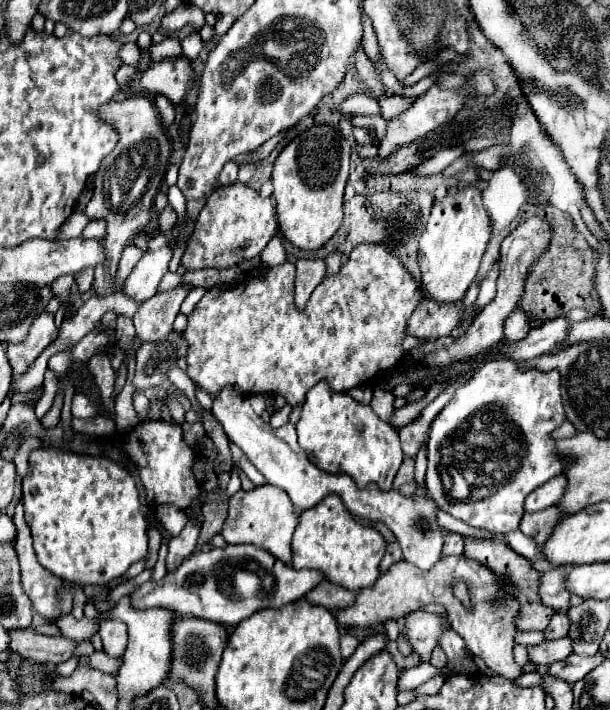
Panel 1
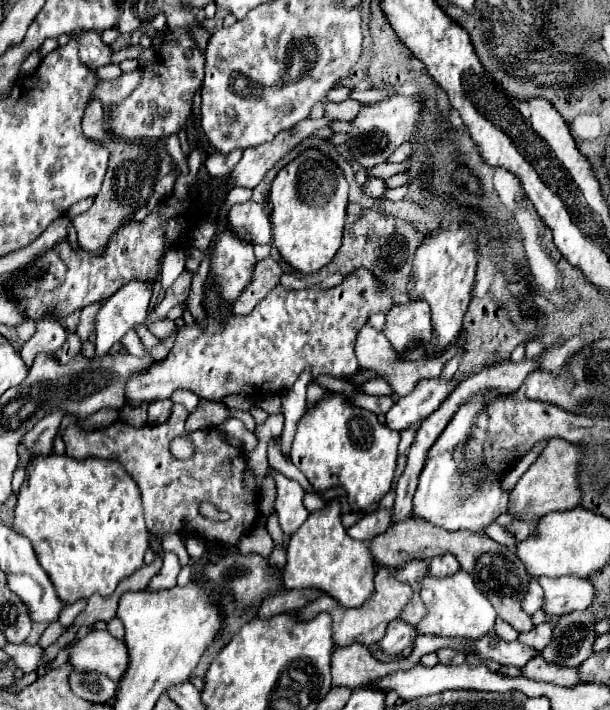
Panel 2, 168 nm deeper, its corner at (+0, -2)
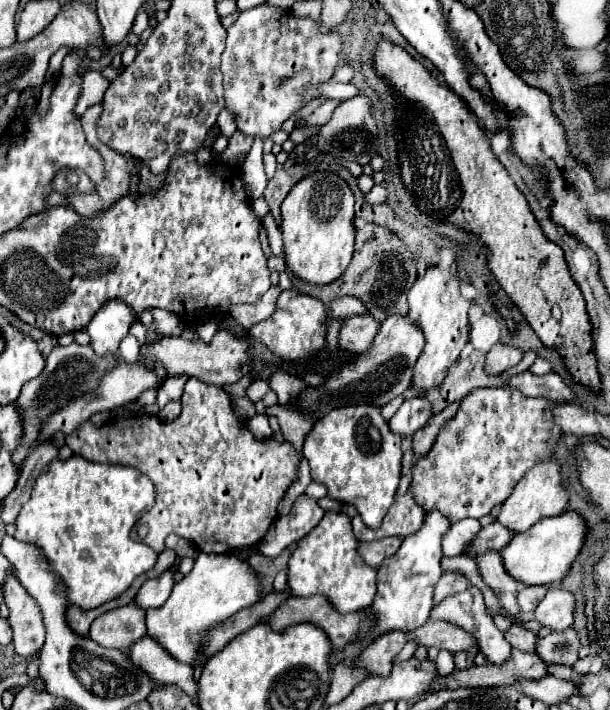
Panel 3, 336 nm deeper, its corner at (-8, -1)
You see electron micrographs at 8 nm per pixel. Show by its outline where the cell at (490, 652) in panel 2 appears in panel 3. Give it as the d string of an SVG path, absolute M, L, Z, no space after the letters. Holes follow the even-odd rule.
M442 619L426 621L422 627L408 631L406 641L414 641L416 645L424 645L424 647L446 649L450 653L464 651L464 649L476 645L476 639L468 631L464 631L462 627L456 627L448 621L442 621Z

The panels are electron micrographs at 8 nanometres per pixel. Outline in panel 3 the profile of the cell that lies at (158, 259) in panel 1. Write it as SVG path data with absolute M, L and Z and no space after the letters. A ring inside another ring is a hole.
M120 301L106 303L88 325L90 335L90 347L98 357L104 357L108 353L116 353L120 347L120 341L128 335L130 323L136 321L136 315L128 311Z

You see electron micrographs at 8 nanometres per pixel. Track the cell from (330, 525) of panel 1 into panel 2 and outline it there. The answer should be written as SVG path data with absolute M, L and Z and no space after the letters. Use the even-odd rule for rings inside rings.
M330 500L324 508L310 512L308 520L290 536L290 552L284 566L284 586L318 588L338 598L346 608L362 606L374 594L376 560L366 542L348 536L340 520L340 502Z

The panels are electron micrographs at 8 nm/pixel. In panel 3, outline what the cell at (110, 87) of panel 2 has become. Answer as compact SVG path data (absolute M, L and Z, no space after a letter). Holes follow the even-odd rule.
M90 71L90 73L84 73L82 77L82 87L80 87L80 95L78 95L78 101L76 101L76 107L74 107L74 115L80 117L90 105L96 105L96 103L102 103L104 99L104 91L108 89L108 79L104 79L98 71Z

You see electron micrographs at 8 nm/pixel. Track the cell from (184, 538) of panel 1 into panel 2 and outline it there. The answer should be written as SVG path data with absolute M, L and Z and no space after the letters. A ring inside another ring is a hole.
M164 550L164 552L162 552L162 568L160 568L160 572L150 580L148 590L164 590L164 588L176 586L176 578L178 578L180 570L182 570L182 564L180 564L178 556Z

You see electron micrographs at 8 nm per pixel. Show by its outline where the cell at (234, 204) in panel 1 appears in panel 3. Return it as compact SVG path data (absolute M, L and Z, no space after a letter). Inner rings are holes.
M272 215L264 217L264 227L268 231L268 243L270 243L272 255L282 257L282 233L280 233L280 227L276 225L276 221L274 221Z

